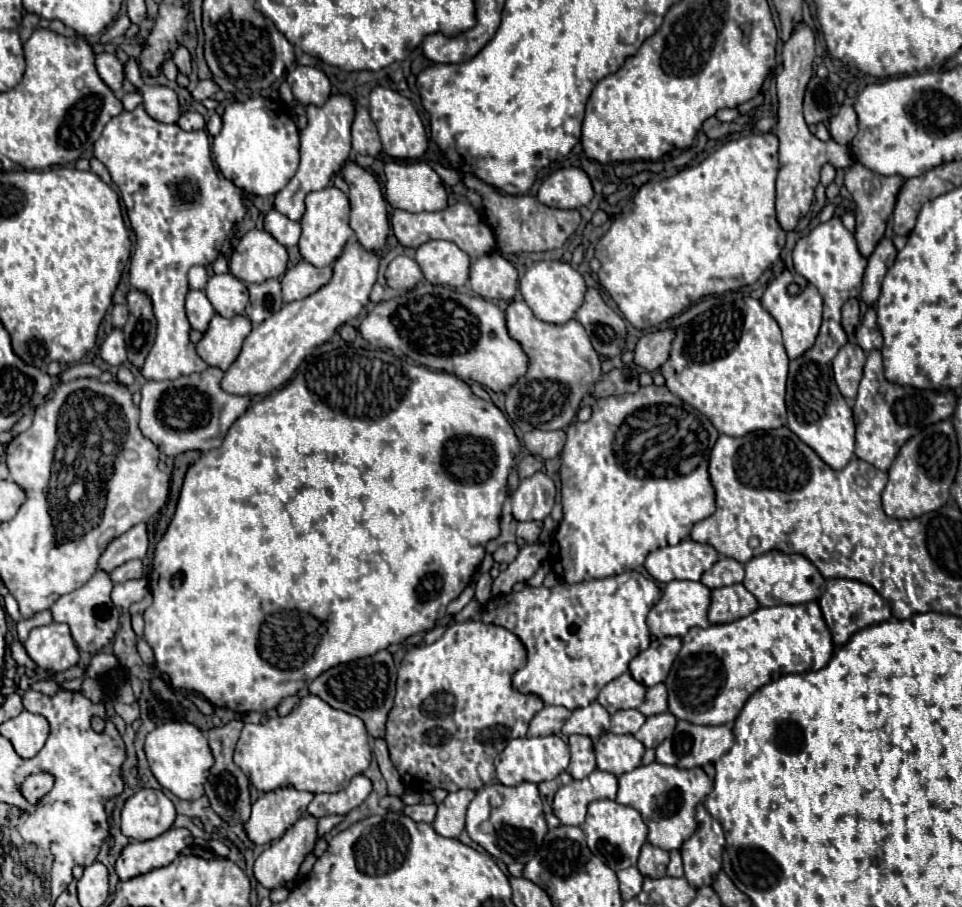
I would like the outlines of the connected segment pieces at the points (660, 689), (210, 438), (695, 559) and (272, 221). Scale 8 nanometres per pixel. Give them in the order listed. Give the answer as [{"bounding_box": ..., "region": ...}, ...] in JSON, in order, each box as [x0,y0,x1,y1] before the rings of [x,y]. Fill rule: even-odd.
[{"bounding_box":[638,683,668,717],"region":[[[662,683],[654,685],[648,689],[644,703],[638,707],[638,711],[642,711],[642,715],[652,717],[652,715],[660,715],[664,711],[668,711],[668,703],[666,703],[666,687]]]},{"bounding_box":[140,367,252,457],"region":[[[206,367],[200,373],[178,377],[174,381],[146,381],[140,401],[140,429],[142,433],[168,457],[198,449],[210,451],[222,445],[230,425],[248,409],[252,395],[230,395],[220,387],[224,371]],[[162,419],[180,419],[180,431],[162,423]]]},{"bounding_box":[646,539,718,583],"region":[[[684,539],[678,545],[668,545],[652,551],[646,557],[646,571],[660,583],[674,579],[700,581],[702,573],[718,561],[718,551],[710,545]]]},{"bounding_box":[264,209,300,247],"region":[[[270,209],[264,217],[264,229],[284,247],[298,245],[300,239],[300,223],[290,221],[286,215],[278,213],[276,209]]]}]

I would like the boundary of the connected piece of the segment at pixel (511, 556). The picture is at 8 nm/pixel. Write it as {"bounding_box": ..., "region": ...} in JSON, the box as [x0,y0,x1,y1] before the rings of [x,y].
{"bounding_box":[494,543,518,563],"region":[[[506,543],[502,547],[498,547],[498,551],[494,553],[494,559],[498,563],[512,563],[518,555],[518,545],[516,543]]]}

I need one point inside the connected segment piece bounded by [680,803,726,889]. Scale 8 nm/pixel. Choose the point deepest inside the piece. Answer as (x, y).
(702, 854)

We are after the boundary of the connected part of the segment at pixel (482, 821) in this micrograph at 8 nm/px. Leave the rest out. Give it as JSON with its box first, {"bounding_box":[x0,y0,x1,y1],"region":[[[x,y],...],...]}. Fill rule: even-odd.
{"bounding_box":[466,783,548,863],"region":[[[502,783],[484,787],[472,799],[466,813],[466,831],[472,841],[484,847],[494,859],[502,863],[528,863],[540,849],[548,825],[542,811],[542,799],[536,783],[520,783],[506,787]]]}

